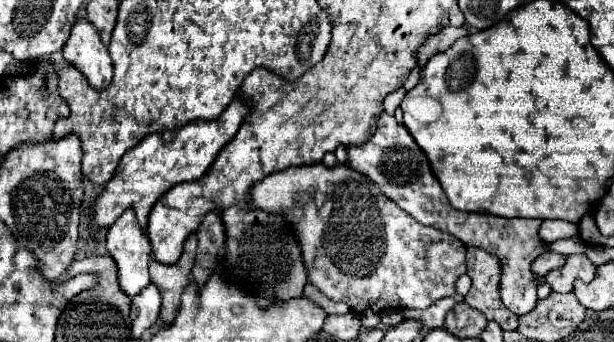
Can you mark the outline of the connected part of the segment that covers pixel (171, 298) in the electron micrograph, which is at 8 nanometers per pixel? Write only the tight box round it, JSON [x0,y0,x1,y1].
[149,232,197,324]

